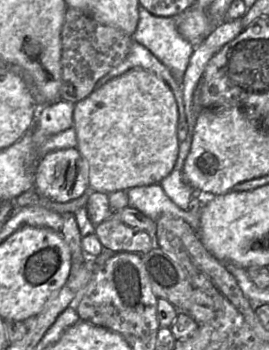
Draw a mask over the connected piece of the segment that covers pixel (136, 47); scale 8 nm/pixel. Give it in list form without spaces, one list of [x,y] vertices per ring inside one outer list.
[[[134,40],[123,62],[99,79],[95,88],[103,86],[109,80],[133,68],[142,68],[161,78],[173,92],[178,107],[178,114],[180,114],[180,109],[184,109],[182,86],[174,79],[165,65],[163,65],[147,48]]]

